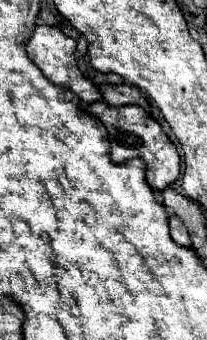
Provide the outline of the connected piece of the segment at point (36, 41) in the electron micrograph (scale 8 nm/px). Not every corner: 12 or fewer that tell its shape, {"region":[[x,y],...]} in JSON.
{"region":[[37,26],[27,56],[57,86],[85,104],[101,98],[79,74],[75,40]]}

